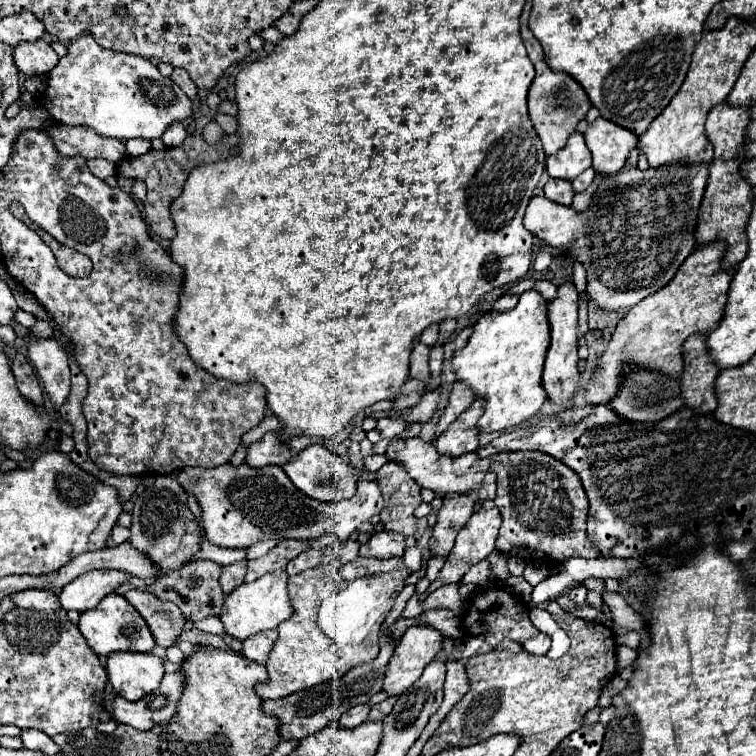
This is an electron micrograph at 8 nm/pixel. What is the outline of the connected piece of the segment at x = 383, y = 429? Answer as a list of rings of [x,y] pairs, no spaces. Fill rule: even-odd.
[[[382,419],[376,423],[376,429],[380,431],[382,439],[392,439],[396,435],[400,435],[404,431],[404,421],[396,421],[396,419]]]

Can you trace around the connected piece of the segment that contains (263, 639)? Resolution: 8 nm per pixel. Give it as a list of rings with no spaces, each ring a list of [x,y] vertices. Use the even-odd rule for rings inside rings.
[[[262,631],[254,637],[248,637],[242,643],[242,653],[246,659],[252,659],[256,663],[266,663],[274,641],[276,641],[276,631]]]

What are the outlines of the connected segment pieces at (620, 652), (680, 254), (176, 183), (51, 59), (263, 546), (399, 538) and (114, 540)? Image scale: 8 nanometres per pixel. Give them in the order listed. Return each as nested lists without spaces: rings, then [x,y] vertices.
[[[625,645],[618,646],[616,650],[616,667],[617,671],[620,671],[632,662],[635,661],[637,657],[637,650],[631,649]]]
[[[708,163],[696,165],[664,165],[658,169],[640,171],[636,165],[624,165],[614,175],[614,189],[600,189],[600,199],[586,211],[578,213],[572,207],[564,207],[548,201],[546,197],[534,197],[524,215],[524,227],[542,239],[546,245],[558,249],[560,259],[578,261],[586,269],[588,297],[604,311],[628,311],[644,297],[666,287],[676,275],[684,259],[696,249],[696,225],[698,209],[704,197],[708,181]]]
[[[188,135],[186,141],[180,147],[174,149],[162,149],[162,151],[150,151],[142,157],[134,157],[134,159],[126,159],[122,165],[118,165],[118,173],[124,177],[132,177],[132,179],[146,179],[146,187],[148,187],[148,197],[144,203],[144,211],[148,217],[148,223],[152,227],[152,231],[162,237],[162,239],[172,239],[176,235],[174,229],[174,221],[170,217],[170,205],[172,201],[182,193],[182,187],[188,179],[189,173],[204,163],[216,163],[228,157],[230,147],[238,145],[240,137],[238,135],[226,135],[224,143],[220,145],[208,145],[202,135]]]
[[[46,41],[18,45],[14,49],[12,57],[14,57],[14,65],[18,67],[18,71],[24,73],[26,77],[46,75],[48,71],[52,71],[56,67],[56,63],[60,59]]]
[[[269,539],[265,541],[260,541],[257,544],[248,548],[246,555],[247,560],[257,559],[268,553],[270,549],[274,548],[280,543],[280,540]]]
[[[380,531],[380,533],[374,533],[370,541],[360,547],[360,555],[376,557],[376,559],[392,559],[392,557],[402,557],[404,549],[406,549],[404,535]]]
[[[116,525],[112,530],[108,543],[110,544],[110,547],[116,547],[124,541],[127,541],[130,538],[130,535],[130,530],[128,528]]]

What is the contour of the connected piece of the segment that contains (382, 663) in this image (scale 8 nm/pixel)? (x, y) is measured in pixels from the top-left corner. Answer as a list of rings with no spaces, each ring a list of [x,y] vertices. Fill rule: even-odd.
[[[382,635],[382,643],[380,643],[380,653],[374,661],[370,663],[362,663],[362,665],[356,665],[354,669],[350,669],[344,677],[336,679],[336,681],[326,681],[322,685],[314,685],[306,691],[298,691],[290,697],[284,697],[284,699],[274,699],[274,701],[264,701],[262,707],[266,709],[266,713],[270,715],[276,715],[280,719],[280,735],[282,739],[304,739],[320,729],[324,729],[326,725],[338,721],[338,717],[354,707],[354,705],[360,705],[360,703],[368,703],[372,699],[372,695],[380,693],[382,691],[382,685],[384,685],[384,673],[386,673],[386,665],[392,657],[392,651],[394,651],[394,645],[396,641],[390,637],[390,635]]]

